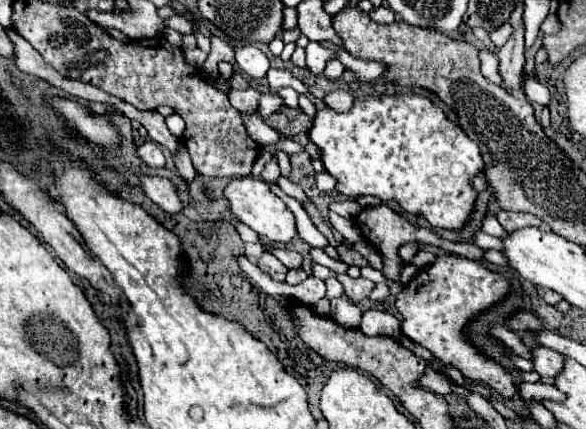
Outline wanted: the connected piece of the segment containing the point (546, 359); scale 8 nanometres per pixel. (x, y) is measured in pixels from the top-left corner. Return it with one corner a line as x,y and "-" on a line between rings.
536,346
534,350
530,350
530,354
532,354
532,366
540,376
554,378
558,368
562,368
562,354
554,352
550,348

